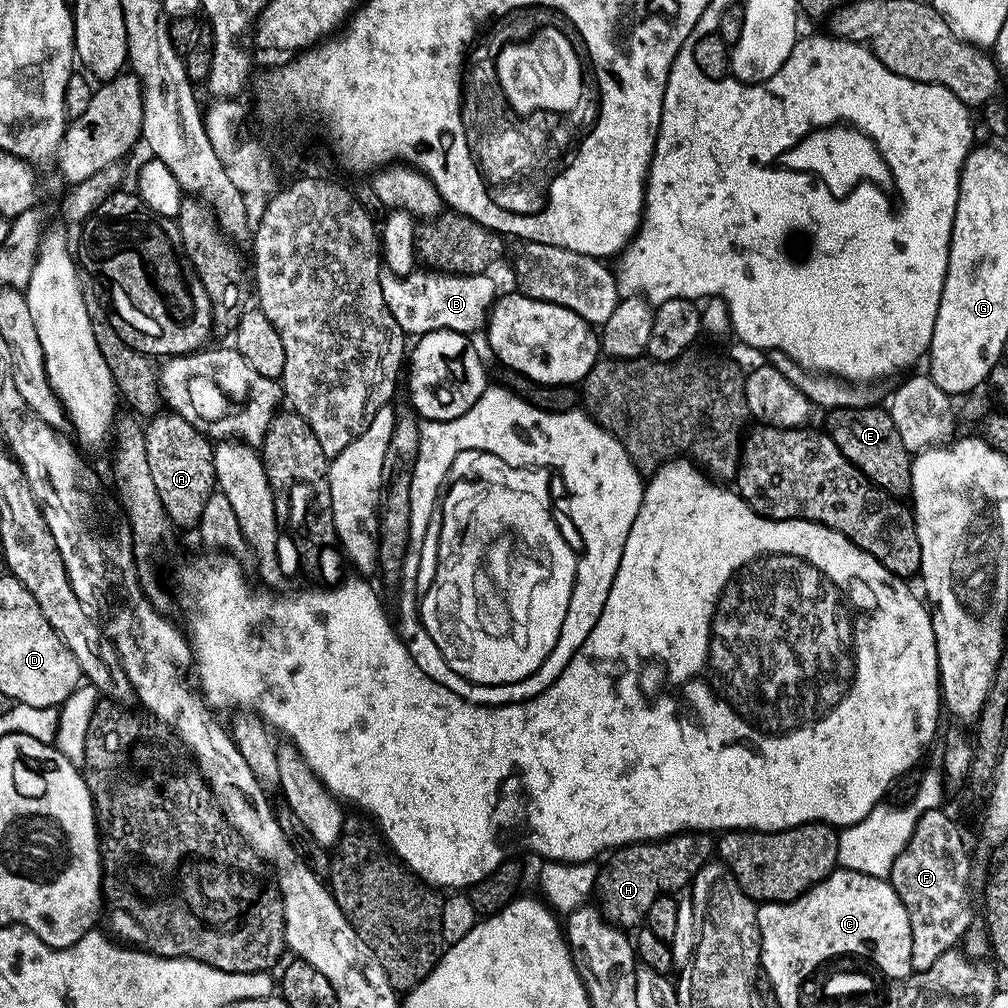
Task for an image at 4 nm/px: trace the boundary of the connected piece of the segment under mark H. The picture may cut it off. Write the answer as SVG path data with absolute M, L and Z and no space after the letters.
M704 832L680 833L659 842L627 844L615 849L599 867L596 879L595 893L601 900L600 909L605 920L624 930L639 927L656 897L687 889L700 868L711 861L714 851L713 835Z

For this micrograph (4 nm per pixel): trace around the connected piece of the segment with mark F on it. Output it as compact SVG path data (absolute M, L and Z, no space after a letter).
M943 807L926 810L914 826L910 842L894 858L890 883L910 918L913 972L930 970L942 954L953 951L965 939L972 925L972 896L968 893L968 879L972 864L960 828L944 813Z

